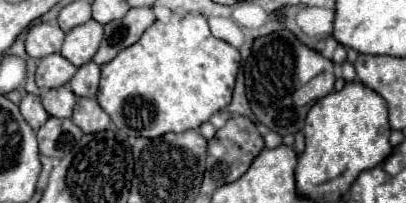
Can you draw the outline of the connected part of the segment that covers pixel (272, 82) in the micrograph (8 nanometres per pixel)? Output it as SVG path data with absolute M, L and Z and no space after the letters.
M277 31L267 37L259 37L245 63L245 87L251 111L259 123L279 135L299 133L305 125L305 115L311 107L309 103L329 95L333 85L333 63L299 43L291 31Z

